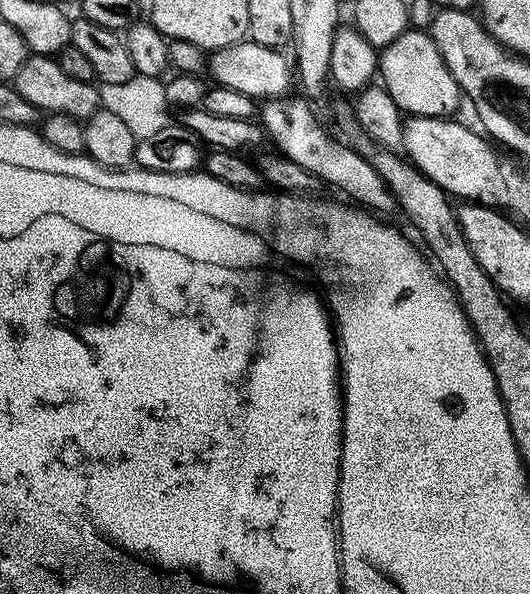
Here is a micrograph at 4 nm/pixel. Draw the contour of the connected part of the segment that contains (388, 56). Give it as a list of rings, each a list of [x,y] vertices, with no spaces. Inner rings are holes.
[[[408,27],[396,39],[392,39],[392,43],[381,50],[378,73],[381,84],[403,114],[444,118],[457,114],[454,112],[458,109],[460,98],[458,84],[444,63],[444,55],[440,55],[436,43],[432,43],[429,32]]]

